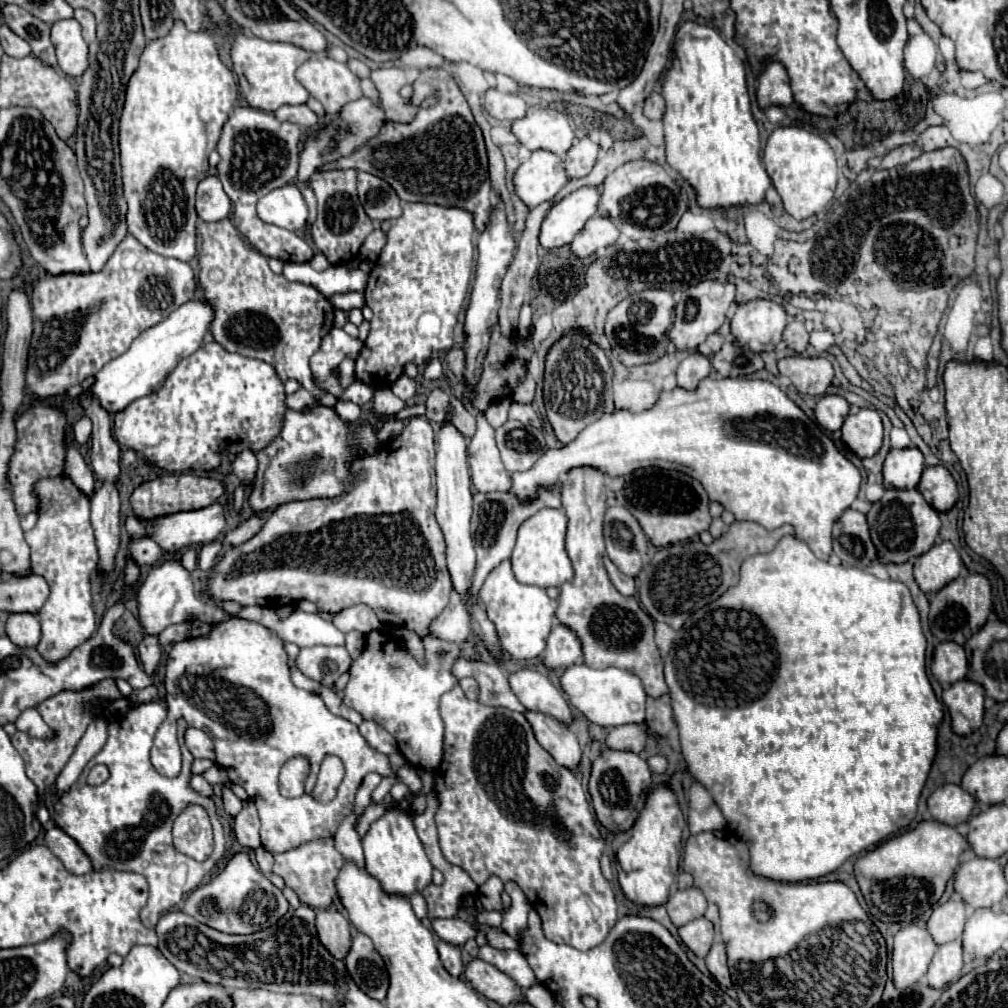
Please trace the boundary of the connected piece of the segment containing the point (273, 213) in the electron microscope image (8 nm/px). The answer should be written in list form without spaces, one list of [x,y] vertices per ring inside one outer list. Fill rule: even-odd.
[[[286,184],[258,200],[258,216],[266,224],[286,230],[302,230],[306,226],[308,208],[300,190],[294,184]]]

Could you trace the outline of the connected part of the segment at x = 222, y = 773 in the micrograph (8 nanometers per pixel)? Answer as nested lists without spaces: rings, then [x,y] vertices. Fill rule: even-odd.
[[[214,764],[210,770],[204,772],[204,778],[206,778],[210,784],[226,784],[226,782],[228,782],[226,770],[222,770],[222,768],[216,766],[216,764]]]

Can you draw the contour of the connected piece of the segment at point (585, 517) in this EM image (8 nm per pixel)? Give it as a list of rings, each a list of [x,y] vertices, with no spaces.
[[[574,468],[568,472],[566,480],[562,482],[562,506],[568,516],[568,532],[566,532],[566,554],[574,566],[574,578],[570,584],[560,586],[560,596],[558,596],[558,608],[556,608],[556,620],[564,626],[568,626],[580,640],[582,644],[582,654],[584,654],[584,664],[590,668],[608,668],[616,666],[622,670],[634,672],[646,690],[648,696],[658,698],[668,692],[668,686],[664,682],[664,672],[662,672],[662,656],[660,650],[654,642],[654,620],[650,614],[646,614],[638,600],[634,596],[622,596],[610,582],[604,564],[602,564],[602,554],[604,554],[604,538],[602,538],[602,520],[606,512],[606,476],[594,468]]]

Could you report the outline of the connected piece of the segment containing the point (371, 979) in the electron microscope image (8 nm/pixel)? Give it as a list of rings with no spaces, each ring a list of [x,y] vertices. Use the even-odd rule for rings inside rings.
[[[356,934],[346,956],[346,968],[358,988],[374,1000],[384,1002],[388,992],[388,972],[382,956],[366,934]]]

